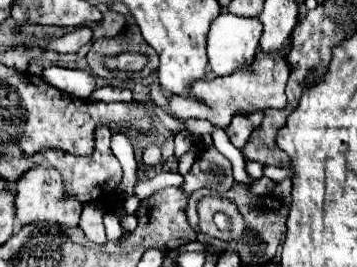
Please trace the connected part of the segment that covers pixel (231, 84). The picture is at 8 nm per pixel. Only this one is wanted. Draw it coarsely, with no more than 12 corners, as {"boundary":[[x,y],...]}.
{"boundary":[[257,50],[249,68],[171,96],[169,114],[223,128],[237,112],[285,108],[291,64]]}

